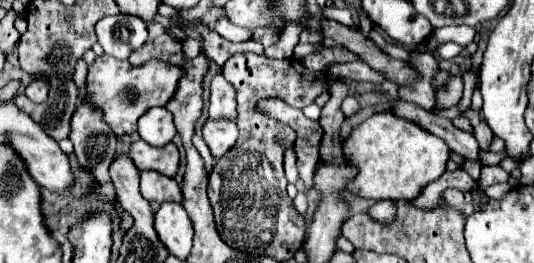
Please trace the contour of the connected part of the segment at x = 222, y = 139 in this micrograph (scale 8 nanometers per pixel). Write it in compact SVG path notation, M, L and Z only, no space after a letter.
M210 117L206 119L202 127L202 137L206 145L210 147L212 155L218 159L222 157L228 149L234 147L238 139L238 127L236 121L212 121Z

